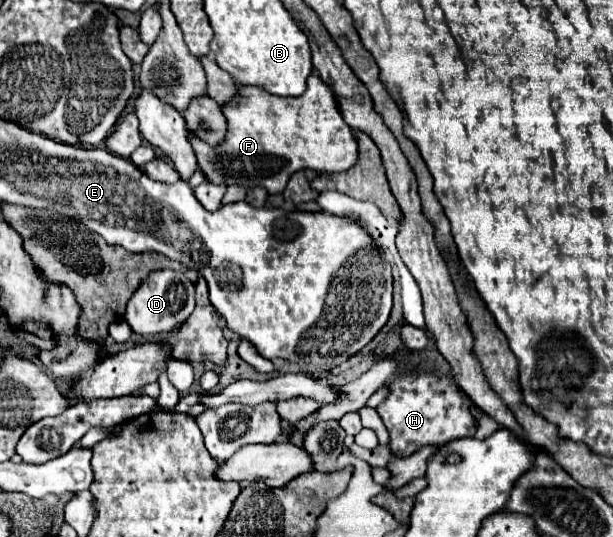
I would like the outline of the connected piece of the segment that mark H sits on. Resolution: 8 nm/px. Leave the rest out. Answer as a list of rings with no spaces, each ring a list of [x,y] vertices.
[[[434,367],[406,369],[388,385],[388,391],[388,397],[376,407],[376,411],[390,433],[388,447],[394,457],[408,457],[426,445],[444,447],[456,439],[474,437],[476,425],[474,415],[470,413],[470,403],[454,383],[450,371]]]

